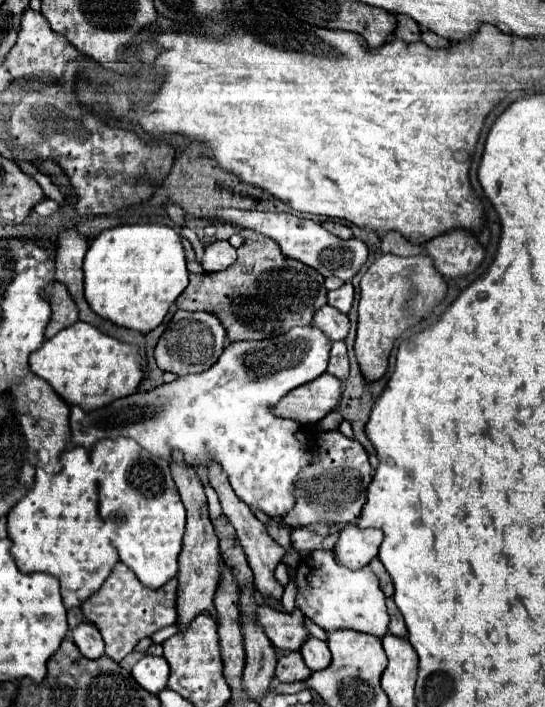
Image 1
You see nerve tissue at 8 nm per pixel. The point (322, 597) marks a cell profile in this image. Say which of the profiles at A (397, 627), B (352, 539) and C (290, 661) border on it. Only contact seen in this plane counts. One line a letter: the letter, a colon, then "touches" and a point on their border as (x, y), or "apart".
A: touches (388, 614)
B: touches (345, 565)
C: apart

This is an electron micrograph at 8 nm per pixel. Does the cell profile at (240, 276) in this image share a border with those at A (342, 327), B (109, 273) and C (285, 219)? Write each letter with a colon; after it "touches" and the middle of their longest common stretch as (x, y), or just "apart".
A: touches (316, 311)
B: touches (184, 289)
C: touches (283, 252)

